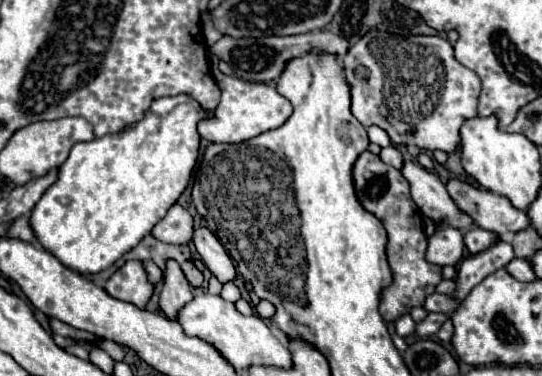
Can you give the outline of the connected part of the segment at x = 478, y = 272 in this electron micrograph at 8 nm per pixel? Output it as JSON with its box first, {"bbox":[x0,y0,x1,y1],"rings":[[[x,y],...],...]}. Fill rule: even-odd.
{"bbox":[453,236,513,300],"rings":[[[497,236],[491,248],[487,248],[487,252],[473,254],[461,262],[457,276],[457,290],[453,292],[453,296],[463,300],[473,286],[477,286],[485,276],[497,272],[499,268],[505,268],[511,258],[513,258],[511,244]]]}

